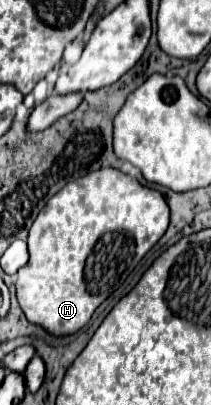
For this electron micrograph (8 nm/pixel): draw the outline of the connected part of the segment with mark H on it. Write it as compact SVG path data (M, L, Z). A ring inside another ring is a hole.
M100 168L86 174L78 182L66 184L36 216L30 236L30 260L18 270L16 296L26 318L44 326L48 332L62 336L78 332L94 314L94 310L128 278L144 254L164 236L168 228L168 204L158 190L142 186L136 178L116 170Z

